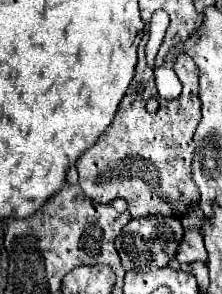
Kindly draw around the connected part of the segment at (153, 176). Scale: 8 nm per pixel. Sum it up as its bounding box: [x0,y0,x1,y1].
[76,28,200,218]

